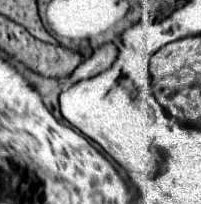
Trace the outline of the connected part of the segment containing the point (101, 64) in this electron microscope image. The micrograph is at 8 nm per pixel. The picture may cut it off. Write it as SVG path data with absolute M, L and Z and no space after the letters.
M119 41L109 43L109 45L103 45L103 47L97 47L89 59L81 61L81 65L75 69L75 71L77 71L77 81L81 81L81 79L89 79L89 77L95 77L97 73L109 69L109 65L115 61L117 43L119 43Z

